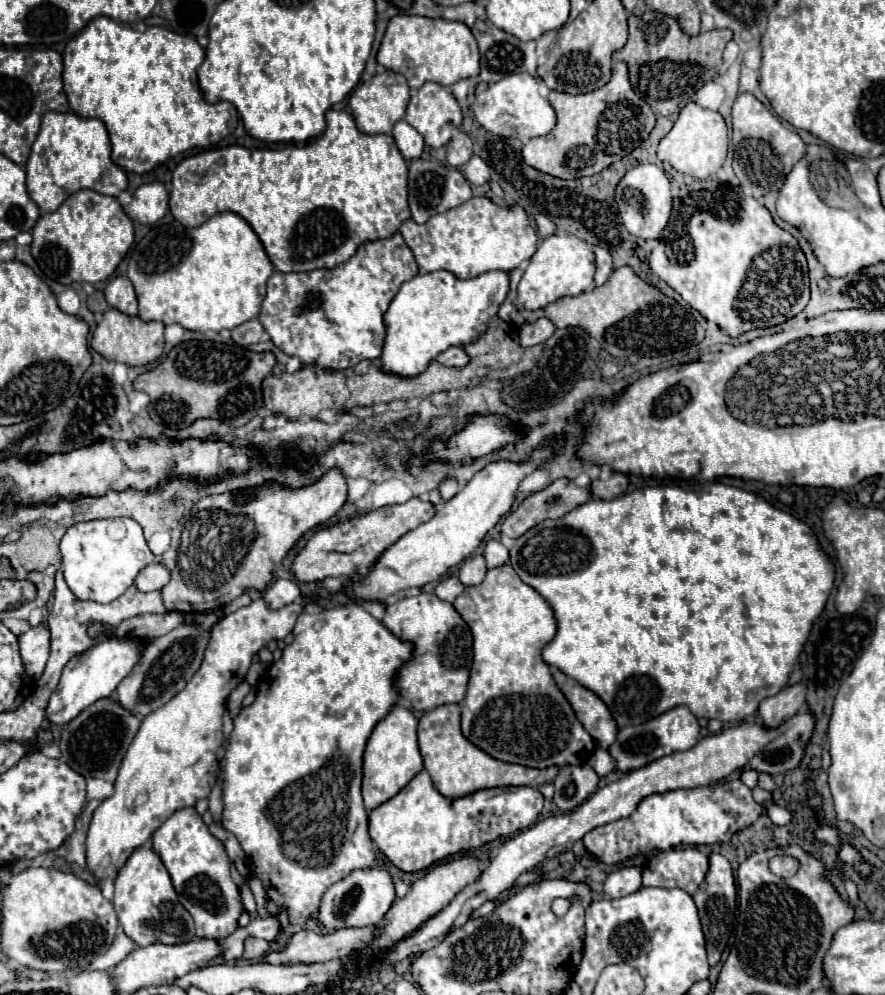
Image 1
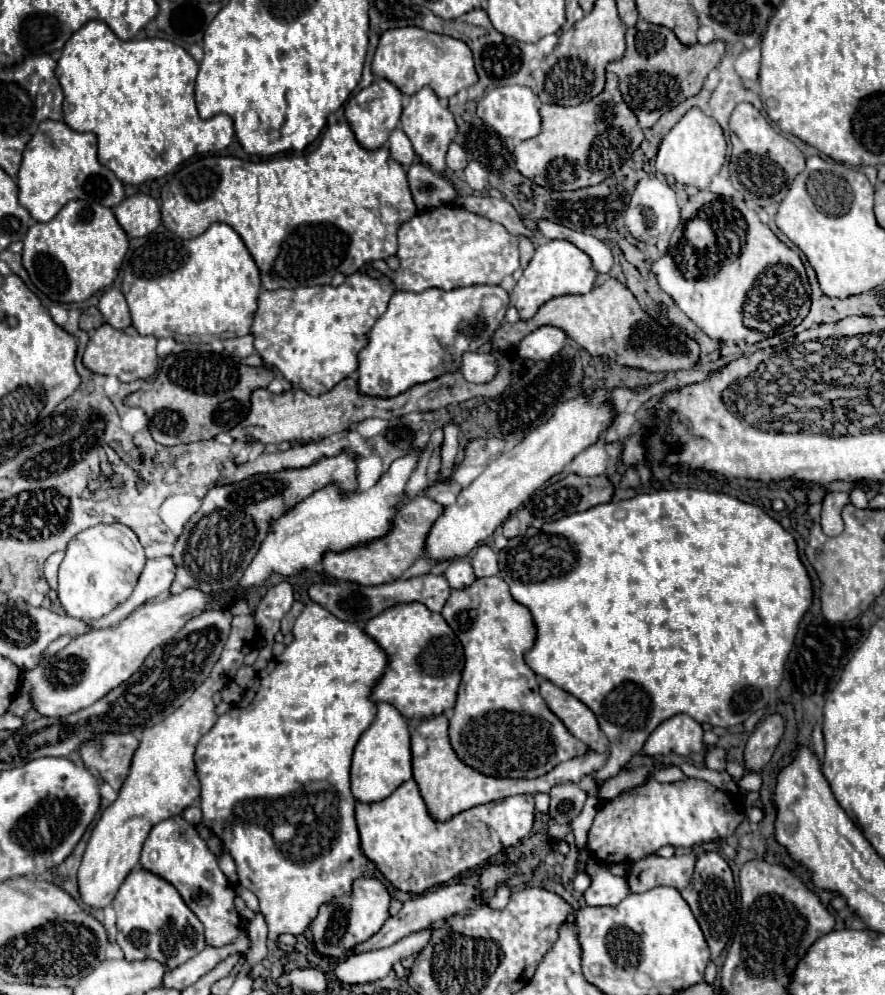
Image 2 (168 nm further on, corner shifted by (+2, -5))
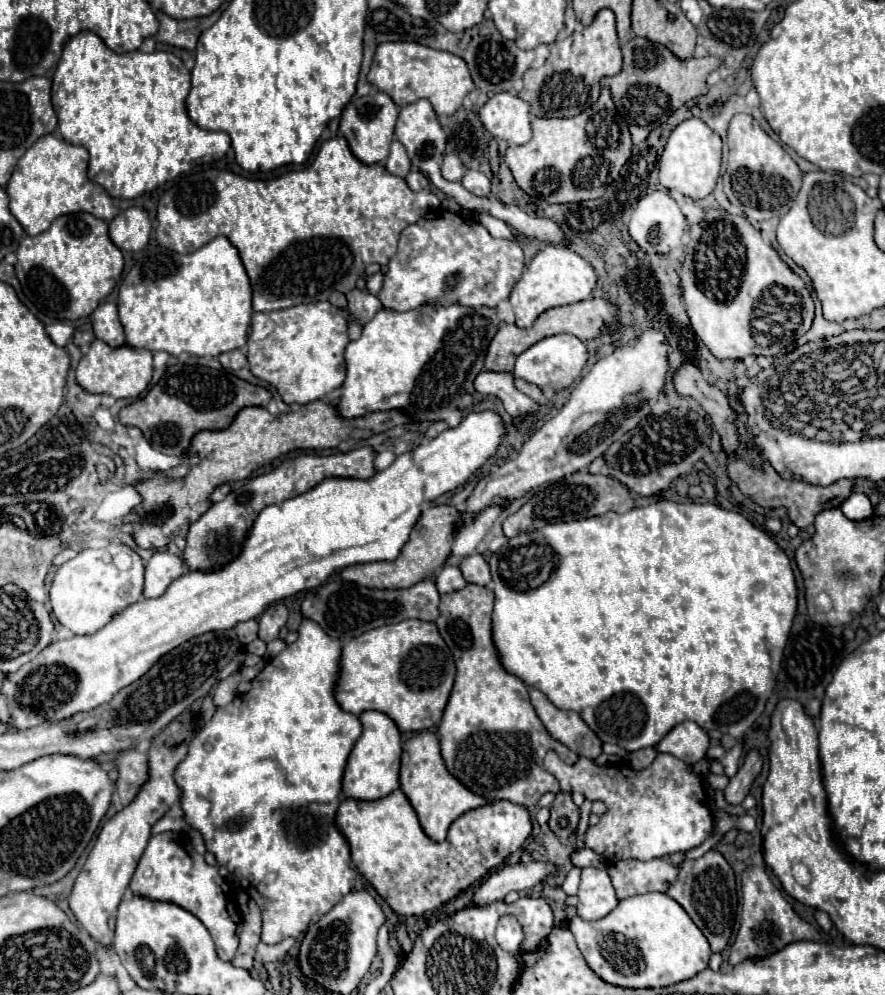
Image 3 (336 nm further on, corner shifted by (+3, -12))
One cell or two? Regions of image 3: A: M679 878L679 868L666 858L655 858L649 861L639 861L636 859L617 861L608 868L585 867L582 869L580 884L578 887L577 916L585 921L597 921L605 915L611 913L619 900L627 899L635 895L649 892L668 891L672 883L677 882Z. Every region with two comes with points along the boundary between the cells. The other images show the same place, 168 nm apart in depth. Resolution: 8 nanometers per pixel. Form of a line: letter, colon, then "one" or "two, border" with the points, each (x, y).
A: two, border (608, 868), (608, 877), (618, 900)

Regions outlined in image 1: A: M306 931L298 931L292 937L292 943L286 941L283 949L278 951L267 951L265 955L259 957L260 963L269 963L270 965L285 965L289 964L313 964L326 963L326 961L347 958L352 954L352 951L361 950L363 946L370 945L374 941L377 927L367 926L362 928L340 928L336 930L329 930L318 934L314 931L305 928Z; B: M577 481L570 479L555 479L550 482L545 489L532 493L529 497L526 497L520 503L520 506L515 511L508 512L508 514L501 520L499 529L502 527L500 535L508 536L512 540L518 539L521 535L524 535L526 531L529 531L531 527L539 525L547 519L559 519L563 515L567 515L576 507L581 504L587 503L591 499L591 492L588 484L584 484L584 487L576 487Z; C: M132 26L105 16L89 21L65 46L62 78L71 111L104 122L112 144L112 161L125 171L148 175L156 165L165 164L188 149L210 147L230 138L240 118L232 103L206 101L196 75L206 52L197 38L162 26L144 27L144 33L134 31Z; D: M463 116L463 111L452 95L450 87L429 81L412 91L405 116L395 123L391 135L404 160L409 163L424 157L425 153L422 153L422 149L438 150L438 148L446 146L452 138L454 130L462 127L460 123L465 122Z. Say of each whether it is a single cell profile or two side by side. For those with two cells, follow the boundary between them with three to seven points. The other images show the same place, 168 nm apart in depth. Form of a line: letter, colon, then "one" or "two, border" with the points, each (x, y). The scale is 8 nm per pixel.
A: one
B: one
C: one
D: two, border (402, 118), (419, 133), (427, 147)

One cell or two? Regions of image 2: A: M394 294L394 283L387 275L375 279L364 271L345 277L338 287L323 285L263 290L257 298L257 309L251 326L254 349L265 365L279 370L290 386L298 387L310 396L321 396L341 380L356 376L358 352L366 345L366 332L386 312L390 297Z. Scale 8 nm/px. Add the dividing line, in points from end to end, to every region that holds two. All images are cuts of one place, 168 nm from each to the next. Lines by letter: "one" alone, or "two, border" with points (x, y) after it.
A: one

